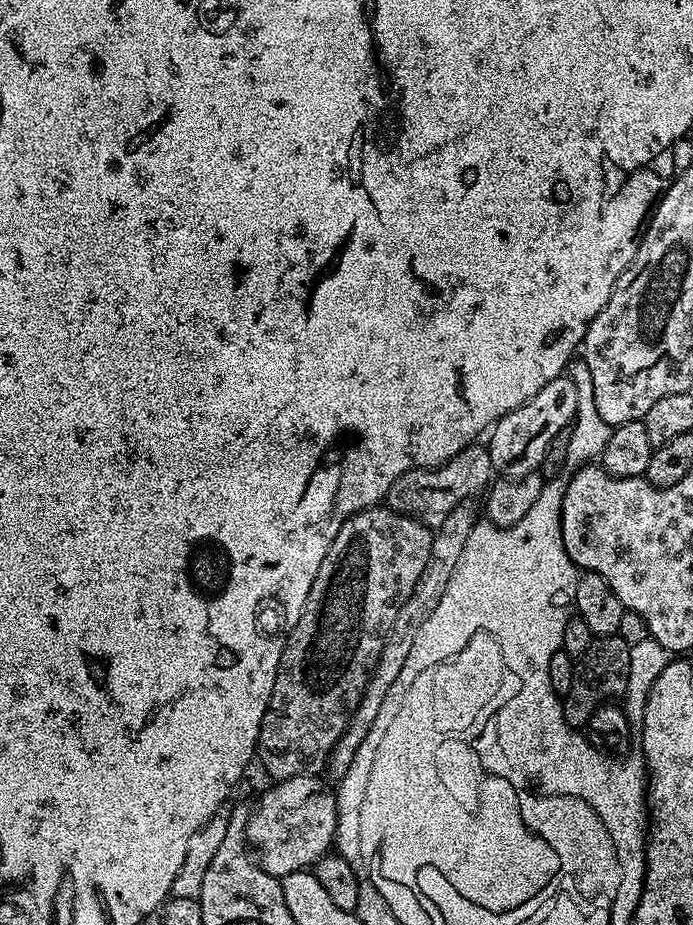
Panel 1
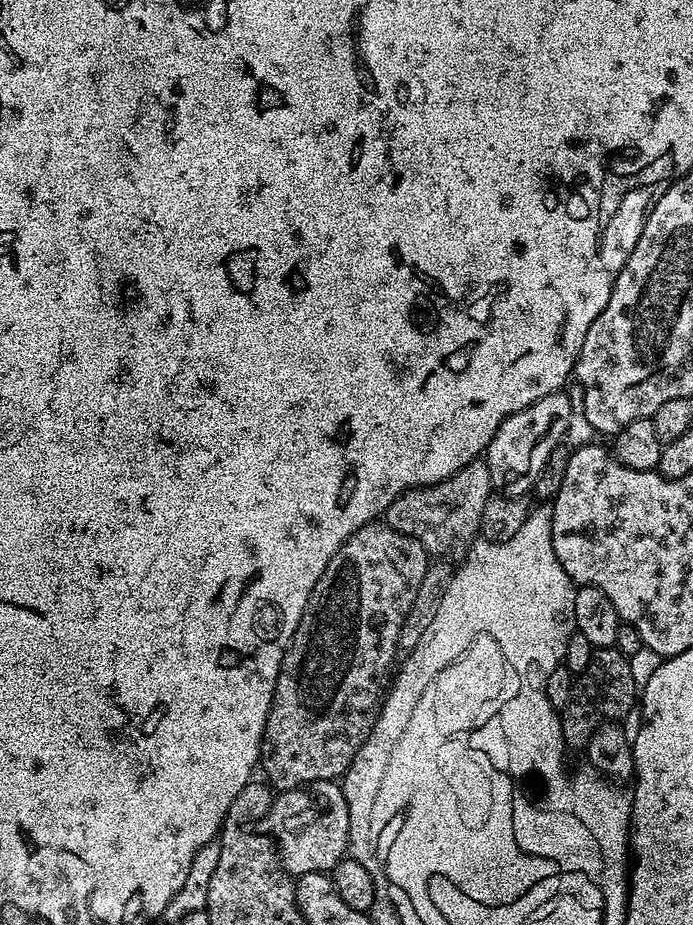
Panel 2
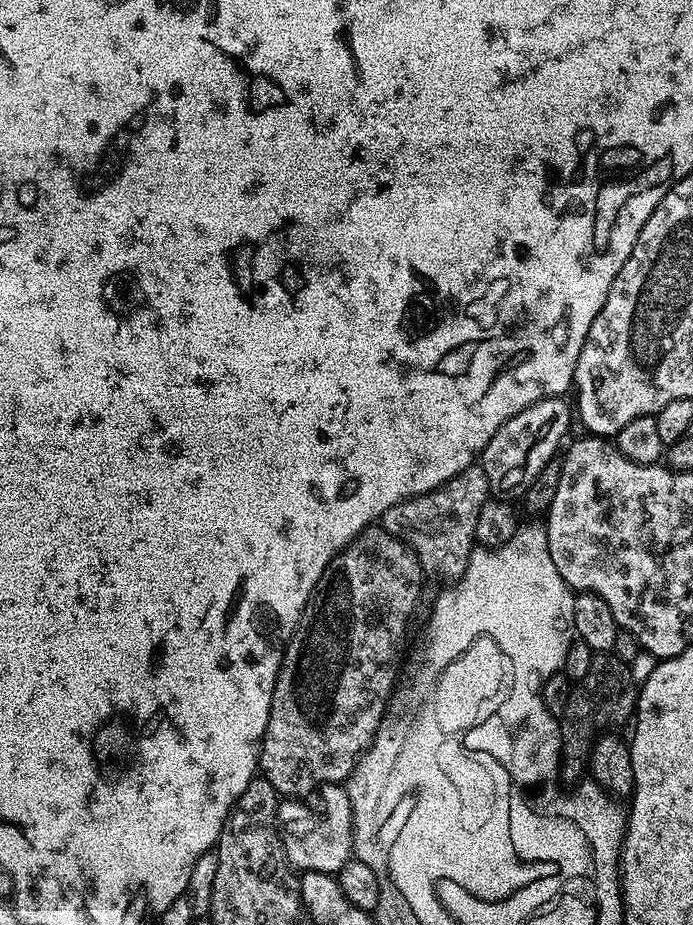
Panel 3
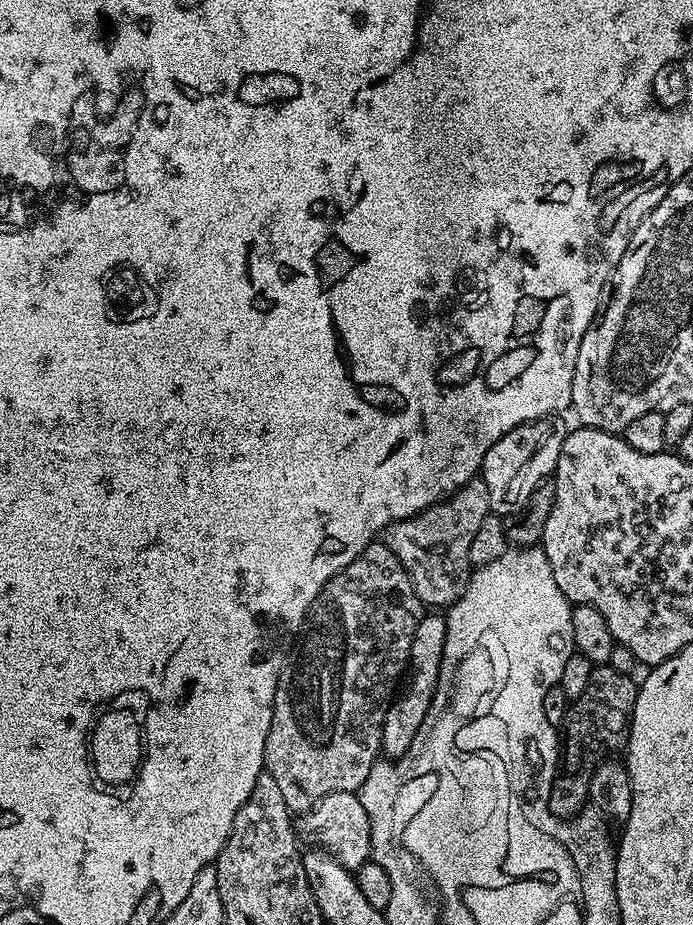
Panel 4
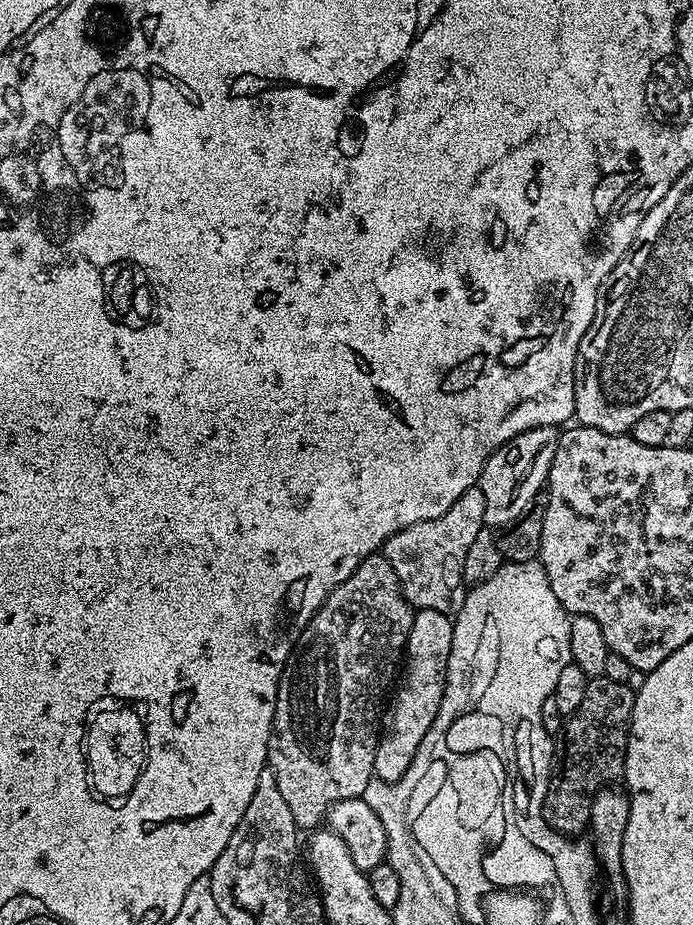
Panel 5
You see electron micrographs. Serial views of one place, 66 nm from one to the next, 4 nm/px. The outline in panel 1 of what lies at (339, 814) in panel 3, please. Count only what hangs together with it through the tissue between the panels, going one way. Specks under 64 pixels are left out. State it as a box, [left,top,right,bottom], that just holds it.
[248,776,336,878]

